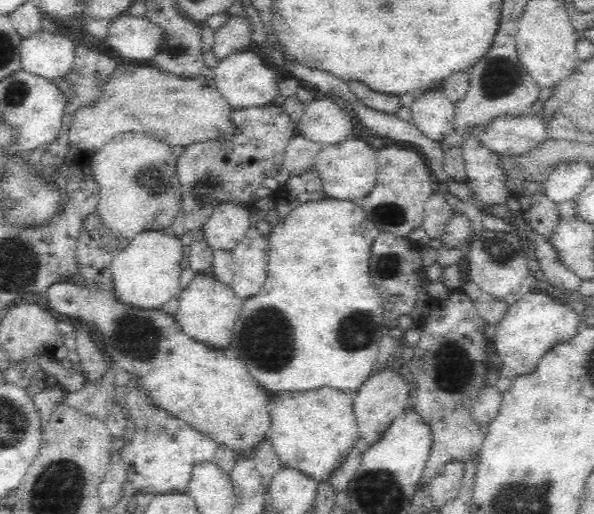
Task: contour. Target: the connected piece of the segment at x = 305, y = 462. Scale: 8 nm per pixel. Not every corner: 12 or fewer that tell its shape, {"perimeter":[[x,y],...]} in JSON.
{"perimeter":[[350,392],[271,397],[269,441],[317,482],[360,438]]}

